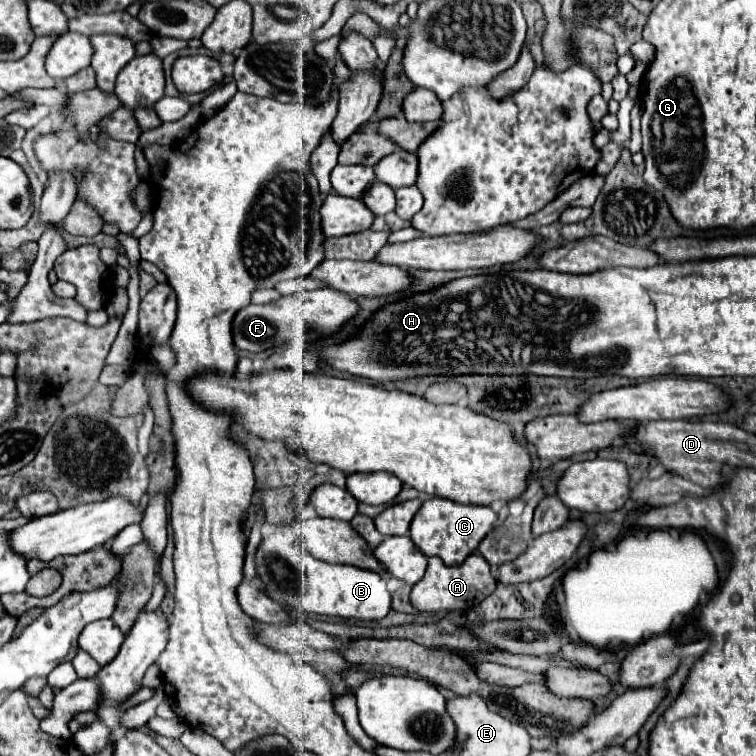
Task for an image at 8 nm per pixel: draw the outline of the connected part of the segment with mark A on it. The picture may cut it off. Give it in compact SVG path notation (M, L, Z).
M472 553L462 565L448 567L442 563L440 557L430 557L428 559L428 569L426 575L412 587L410 601L418 611L454 611L454 609L468 609L476 607L482 597L488 597L496 589L496 581L490 573L490 565L484 561L482 555Z

